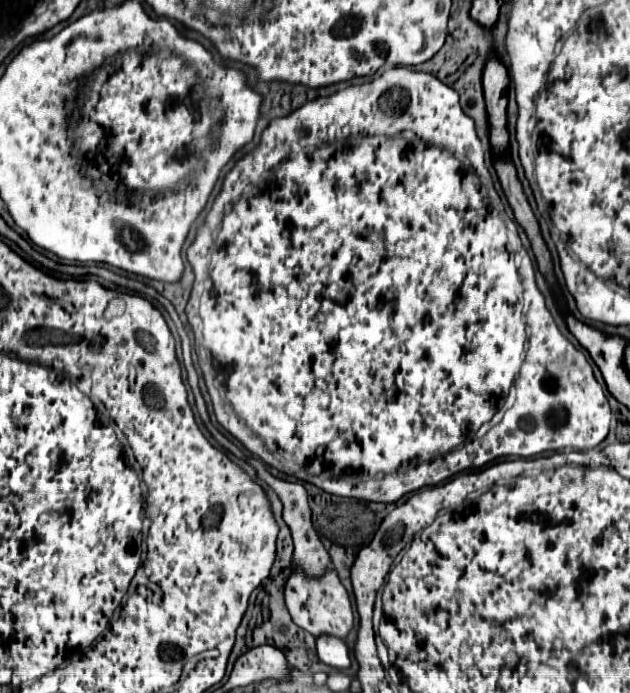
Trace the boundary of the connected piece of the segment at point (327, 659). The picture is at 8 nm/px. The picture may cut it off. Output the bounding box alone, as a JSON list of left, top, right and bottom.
[317,634,351,670]

